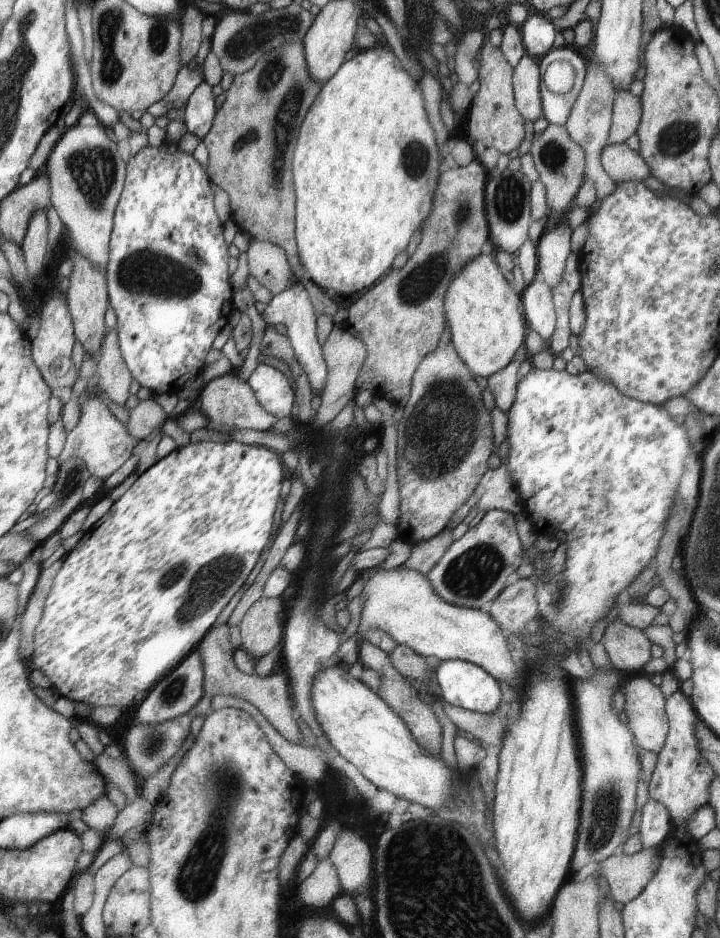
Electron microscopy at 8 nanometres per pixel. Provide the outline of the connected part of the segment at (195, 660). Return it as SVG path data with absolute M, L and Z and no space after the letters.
M195 651L186 658L181 665L176 666L161 682L154 686L154 690L144 698L140 709L136 712L135 721L138 725L158 725L182 714L192 712L192 709L203 698L204 670L199 656Z

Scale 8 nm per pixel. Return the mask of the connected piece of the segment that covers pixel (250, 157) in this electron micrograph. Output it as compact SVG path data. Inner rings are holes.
M302 40L284 43L266 52L250 71L234 78L223 95L213 130L202 139L210 154L208 174L215 186L230 196L234 223L249 234L251 240L270 242L284 250L299 282L305 282L308 273L298 258L296 242L293 151L300 126L320 94L321 86L310 75Z

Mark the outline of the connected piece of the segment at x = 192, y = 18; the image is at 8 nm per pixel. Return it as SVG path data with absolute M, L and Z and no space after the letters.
M188 6L181 17L181 40L179 45L179 64L185 66L195 58L203 42L201 23L207 16L200 8Z

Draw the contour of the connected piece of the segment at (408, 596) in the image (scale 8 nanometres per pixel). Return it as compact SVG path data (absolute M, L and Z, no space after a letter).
M407 564L388 571L373 567L356 576L363 577L368 579L361 594L364 611L356 634L336 652L338 658L335 660L341 669L349 671L359 666L361 634L369 629L379 629L390 634L398 645L408 646L421 656L470 662L484 668L501 684L509 680L516 680L519 684L521 669L516 668L508 650L507 636L492 615L484 614L479 609L446 603L433 590L429 580Z

